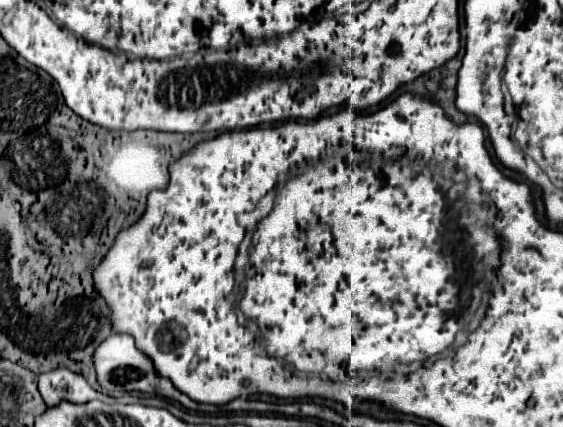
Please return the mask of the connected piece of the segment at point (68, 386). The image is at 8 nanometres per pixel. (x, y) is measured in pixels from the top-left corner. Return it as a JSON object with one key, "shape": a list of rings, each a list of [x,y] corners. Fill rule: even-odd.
{"shape":[[[57,369],[51,373],[39,375],[39,389],[47,407],[57,407],[61,401],[79,403],[79,405],[91,399],[99,399],[103,403],[117,401],[113,397],[93,391],[83,375],[75,375],[69,369]]]}

